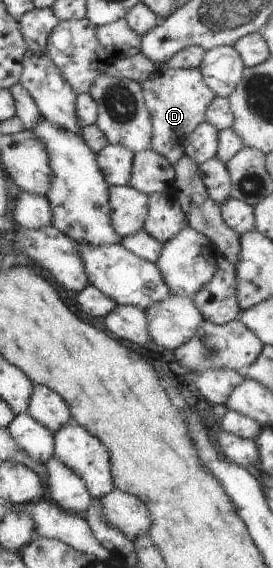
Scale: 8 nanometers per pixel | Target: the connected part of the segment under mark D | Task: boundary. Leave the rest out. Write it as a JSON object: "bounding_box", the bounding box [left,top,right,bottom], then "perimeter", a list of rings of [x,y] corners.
{"bounding_box":[140,65,216,164],"perimeter":[[[158,65],[158,69],[140,84],[153,127],[149,149],[165,157],[168,163],[177,164],[185,155],[187,135],[206,122],[206,110],[216,95],[204,83],[199,69],[175,70]]]}

